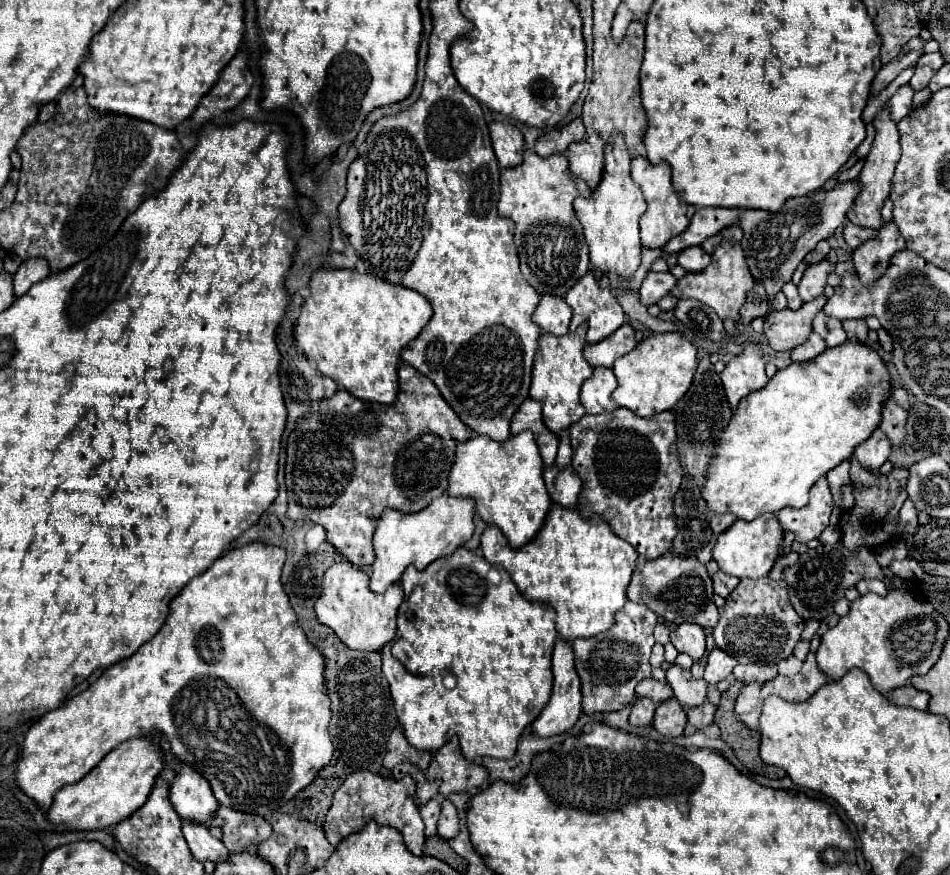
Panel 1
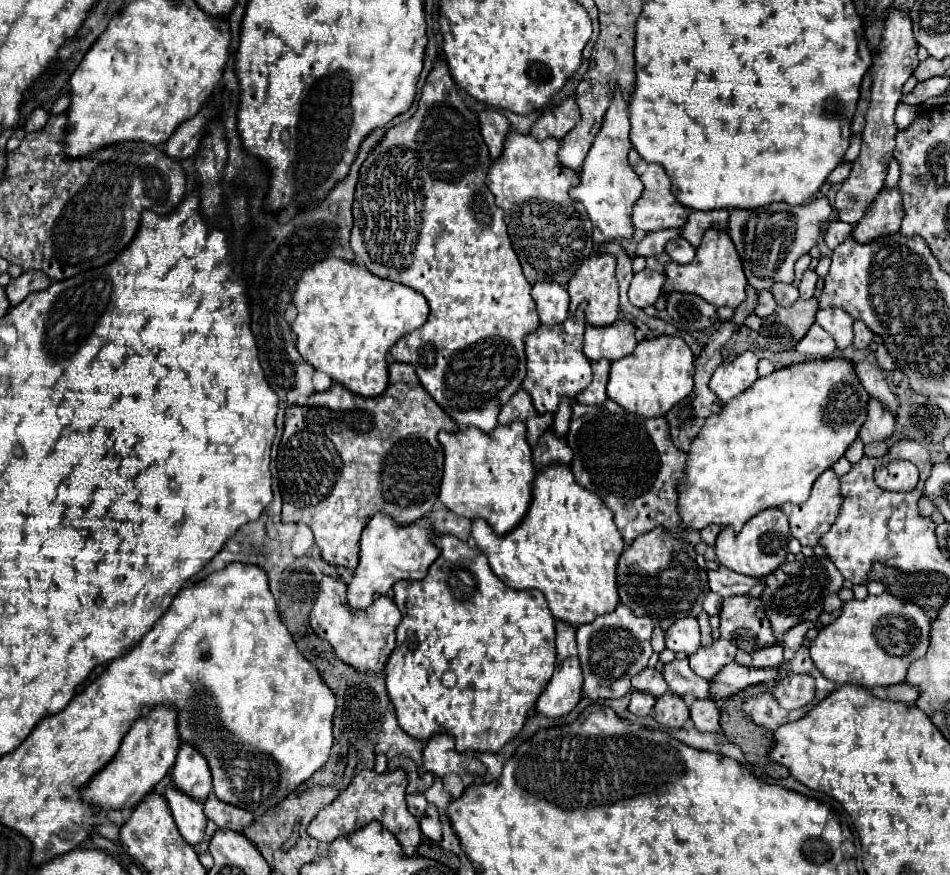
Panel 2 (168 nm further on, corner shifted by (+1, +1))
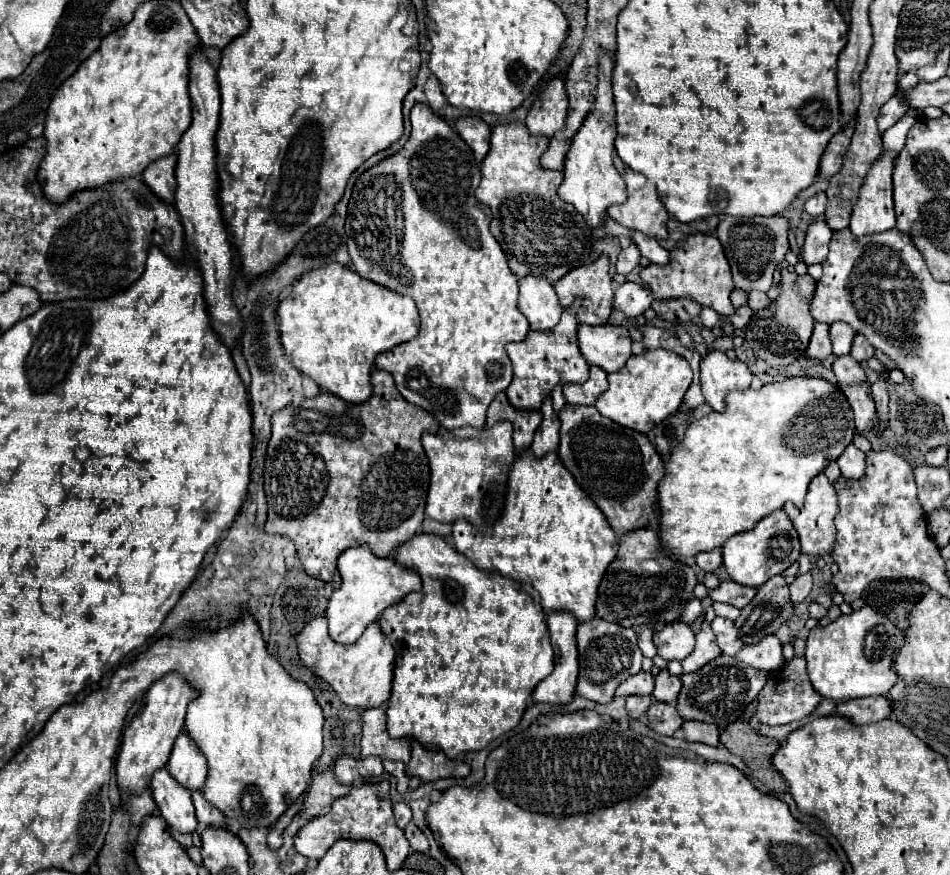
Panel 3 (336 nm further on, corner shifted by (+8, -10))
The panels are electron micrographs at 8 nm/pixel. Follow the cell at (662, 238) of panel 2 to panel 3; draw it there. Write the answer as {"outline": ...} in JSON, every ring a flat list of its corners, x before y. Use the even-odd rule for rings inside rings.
{"outline":[[627,246,625,250,619,252,617,256,617,272,619,274,629,274,637,264,639,264,639,250,635,250,635,246]]}

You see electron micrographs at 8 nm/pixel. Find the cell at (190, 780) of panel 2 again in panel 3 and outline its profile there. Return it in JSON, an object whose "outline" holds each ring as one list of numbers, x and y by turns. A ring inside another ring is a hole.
{"outline":[[185,730,177,736,173,744,167,770,179,784,187,786,189,790,201,790,205,784,207,760]]}

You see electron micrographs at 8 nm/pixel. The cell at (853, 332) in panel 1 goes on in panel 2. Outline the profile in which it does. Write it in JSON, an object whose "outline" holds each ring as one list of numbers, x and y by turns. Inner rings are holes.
{"outline":[[854,321,854,347,864,349,872,341,872,331,862,321]]}

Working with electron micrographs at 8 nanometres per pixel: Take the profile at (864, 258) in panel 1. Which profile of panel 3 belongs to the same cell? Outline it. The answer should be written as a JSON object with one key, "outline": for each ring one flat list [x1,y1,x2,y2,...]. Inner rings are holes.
{"outline":[[883,150,865,176,859,190,859,200,851,214,851,232,855,236,865,236,871,232,885,232,895,228,893,214,893,192,891,174,897,152]]}

